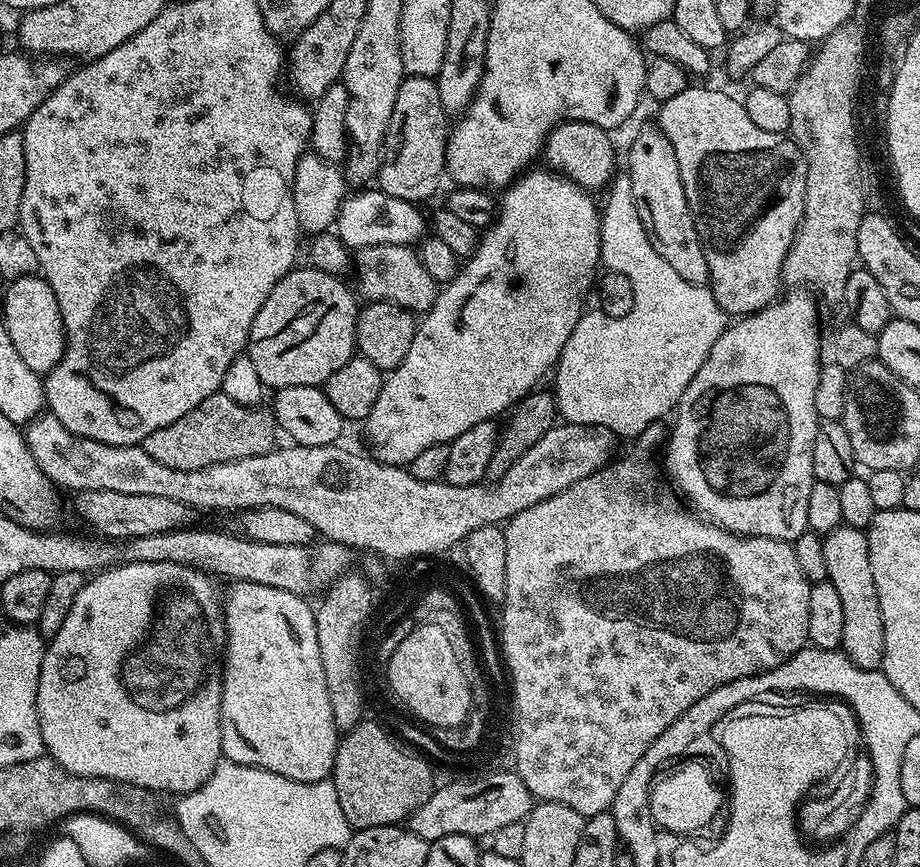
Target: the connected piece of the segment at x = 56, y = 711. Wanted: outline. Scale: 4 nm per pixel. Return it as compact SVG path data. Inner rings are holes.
M134 562L118 564L115 568L93 575L84 588L74 598L62 630L47 641L44 661L38 678L38 698L36 709L40 715L44 751L57 764L75 776L101 776L120 780L123 784L142 786L149 790L161 788L164 792L183 794L198 790L212 777L217 764L222 759L222 730L220 729L220 707L222 706L222 657L226 637L224 634L224 614L222 600L216 596L216 588L208 573L200 572L186 564L174 562Z

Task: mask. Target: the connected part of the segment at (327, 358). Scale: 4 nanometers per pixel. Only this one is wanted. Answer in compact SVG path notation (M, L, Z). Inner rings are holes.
M311 266L300 267L293 267L270 290L270 298L262 302L262 310L258 310L258 318L254 318L248 331L246 355L268 390L322 386L330 374L342 370L358 352L358 303L353 289L349 285L348 289L340 276L331 276Z

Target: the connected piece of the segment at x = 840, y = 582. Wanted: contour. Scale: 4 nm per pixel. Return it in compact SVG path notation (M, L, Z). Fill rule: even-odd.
M841 524L826 537L824 554L828 581L838 590L842 601L844 624L840 648L862 670L877 670L884 653L884 631L882 630L882 606L878 606L878 586L874 586L874 573L870 571L870 546L868 533L863 528L851 528Z

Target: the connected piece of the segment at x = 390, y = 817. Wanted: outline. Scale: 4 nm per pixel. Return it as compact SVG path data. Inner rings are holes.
M361 722L354 728L349 728L339 737L336 745L336 756L334 758L334 766L332 767L332 775L330 777L334 790L338 790L338 803L342 805L342 814L346 814L346 822L350 822L353 830L361 828L373 828L374 826L386 826L387 824L400 824L407 821L410 814L414 814L414 810L418 810L418 806L422 806L422 802L426 802L426 798L430 798L430 794L434 790L434 783L432 784L432 768L420 756L415 756L403 743L397 742L389 735L387 727L379 728L376 724L367 724Z

